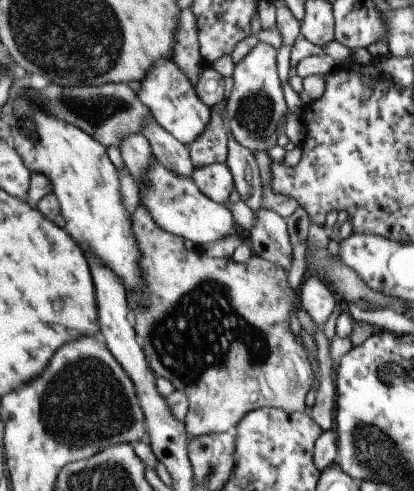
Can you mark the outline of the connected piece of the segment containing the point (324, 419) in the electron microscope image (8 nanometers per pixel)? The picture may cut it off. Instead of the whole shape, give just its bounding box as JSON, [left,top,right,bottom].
[309,327,335,430]

